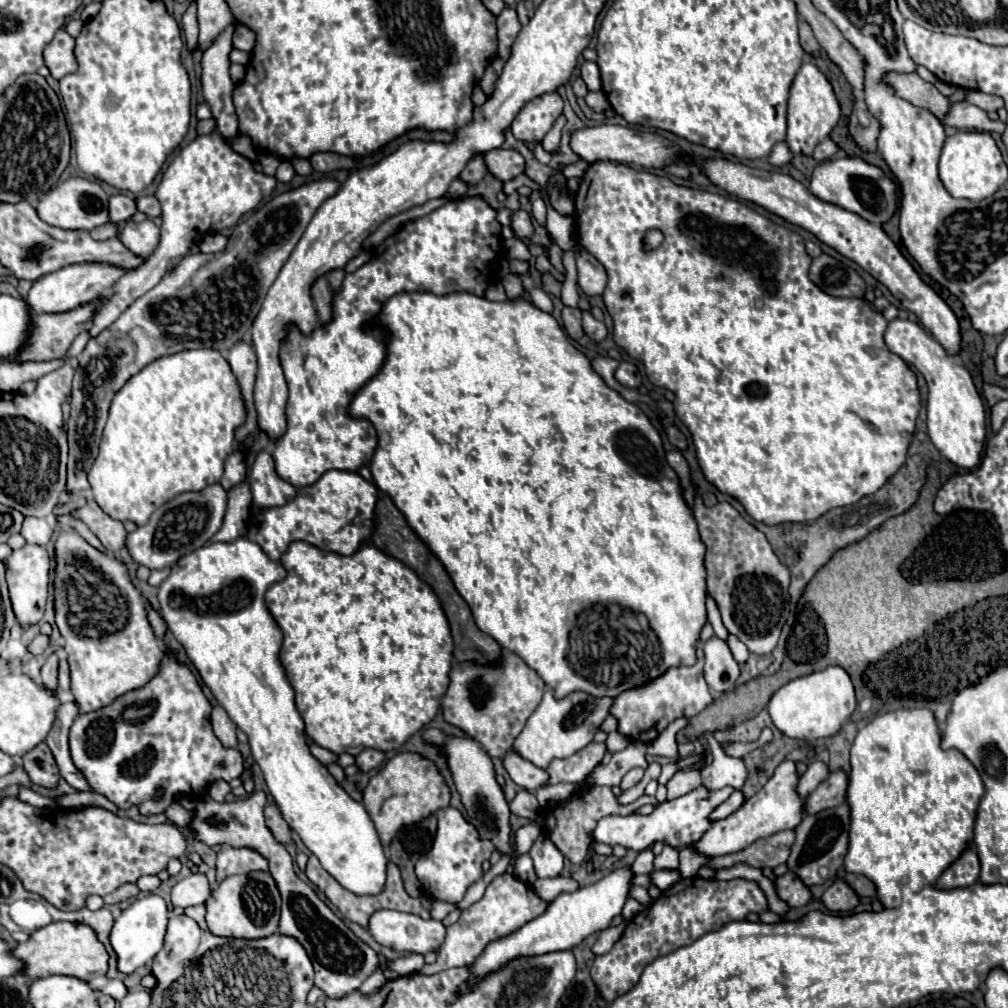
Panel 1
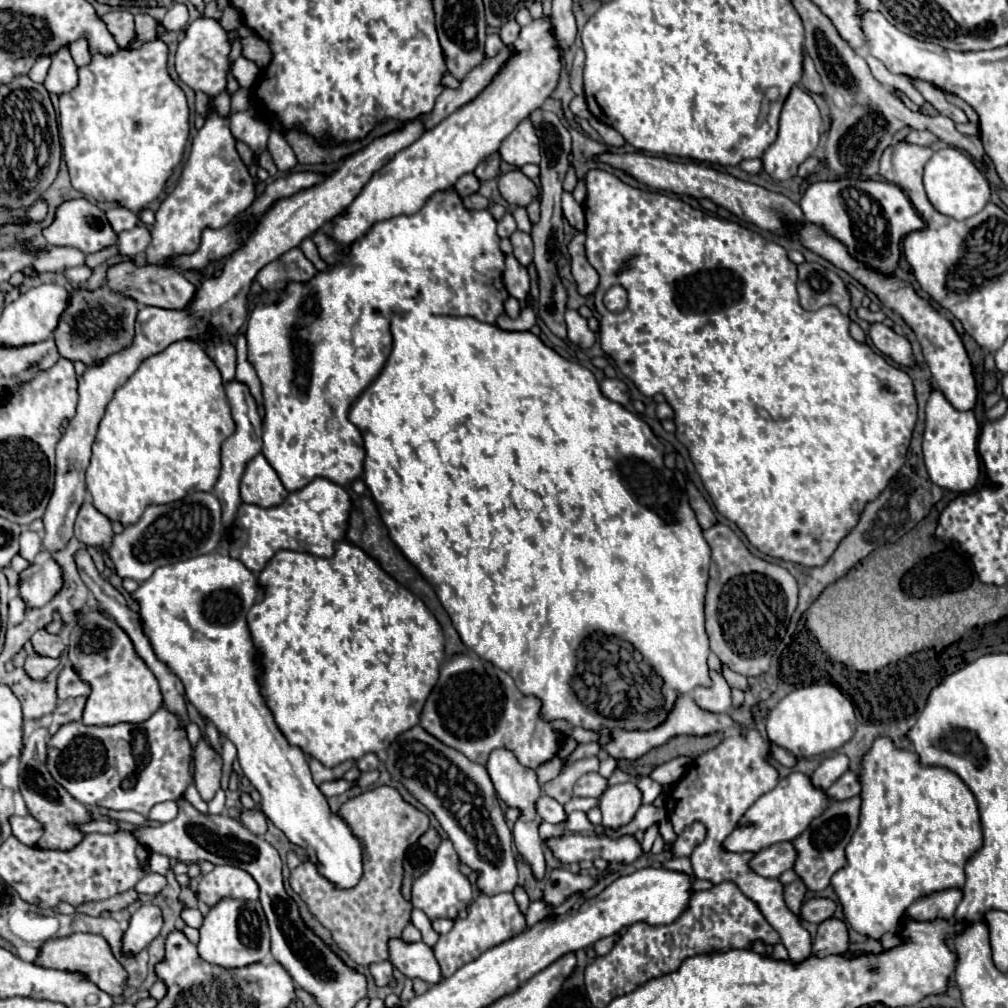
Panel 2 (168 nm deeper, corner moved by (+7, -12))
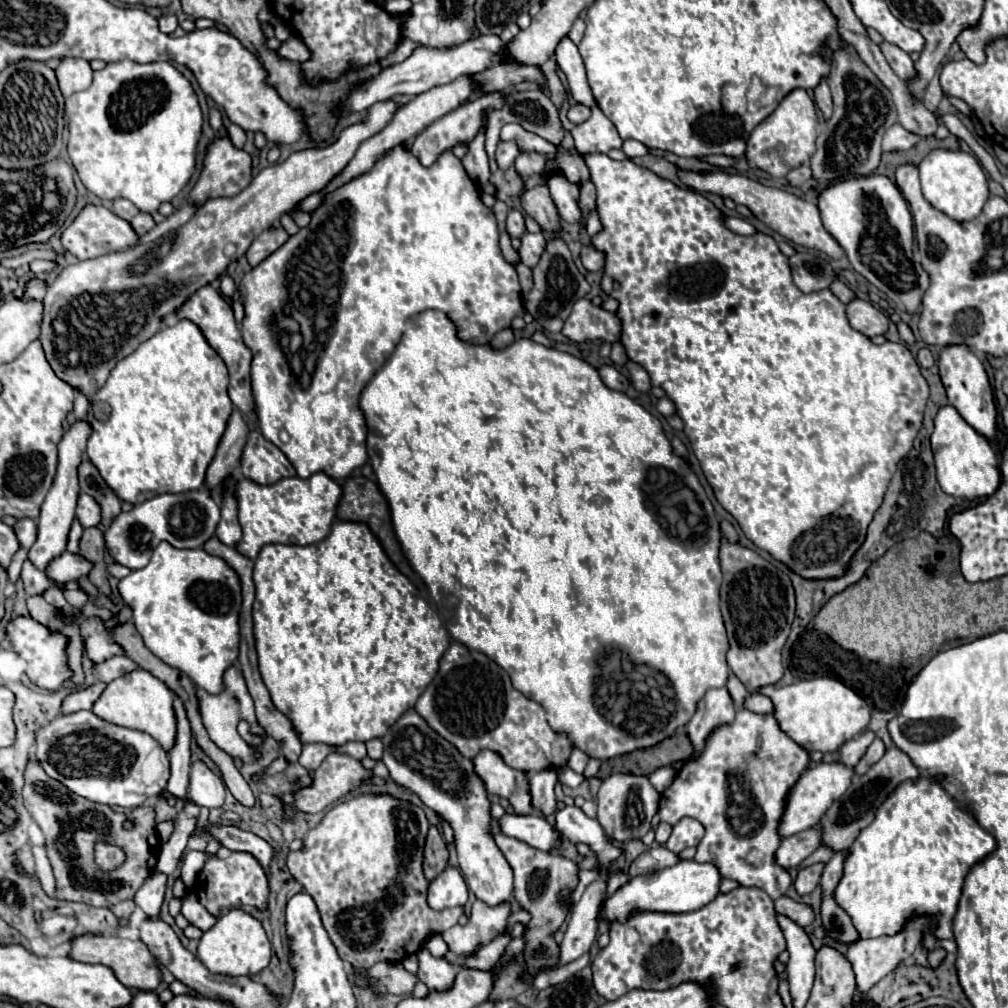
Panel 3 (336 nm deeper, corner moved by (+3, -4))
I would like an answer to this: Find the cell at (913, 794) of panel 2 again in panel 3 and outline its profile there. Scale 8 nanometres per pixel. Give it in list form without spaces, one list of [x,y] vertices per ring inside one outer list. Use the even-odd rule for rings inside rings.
[[[922,774],[918,782],[900,784],[882,808],[878,808],[874,822],[864,828],[850,846],[850,860],[846,860],[844,876],[836,888],[836,900],[850,914],[860,938],[894,936],[916,916],[930,918],[928,928],[932,928],[936,938],[954,938],[952,918],[956,914],[964,878],[974,864],[982,862],[994,850],[994,836],[980,828],[970,812],[964,812],[958,806],[958,802],[940,786],[938,778]]]

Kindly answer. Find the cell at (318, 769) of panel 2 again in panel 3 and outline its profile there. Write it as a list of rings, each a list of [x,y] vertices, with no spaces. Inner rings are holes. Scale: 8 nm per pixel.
[[[348,742],[343,745],[343,754],[348,754],[358,760],[367,756],[366,745],[363,742]]]

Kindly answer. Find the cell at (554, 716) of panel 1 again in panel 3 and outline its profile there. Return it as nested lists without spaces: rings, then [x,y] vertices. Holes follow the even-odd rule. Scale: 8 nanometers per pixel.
[[[478,752],[476,758],[472,758],[472,764],[474,764],[474,772],[480,776],[488,796],[502,796],[502,798],[508,798],[508,802],[514,806],[516,812],[534,812],[532,804],[530,804],[530,794],[528,794],[528,780],[526,780],[526,774],[524,772],[514,772],[514,768],[506,768],[506,764],[502,764],[502,760],[498,760],[498,754],[496,752]]]

